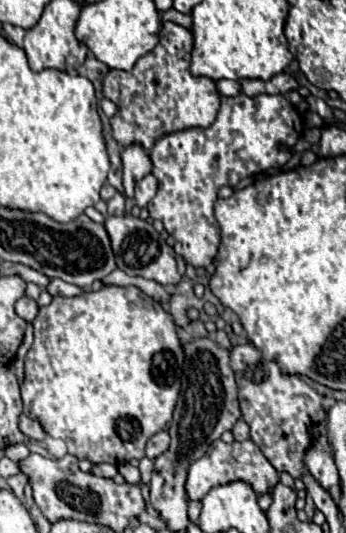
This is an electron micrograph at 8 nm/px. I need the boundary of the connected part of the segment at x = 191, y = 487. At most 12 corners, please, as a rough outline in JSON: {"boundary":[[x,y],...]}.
{"boundary":[[252,440],[212,444],[188,468],[186,496],[238,482],[272,494],[280,476]]}

